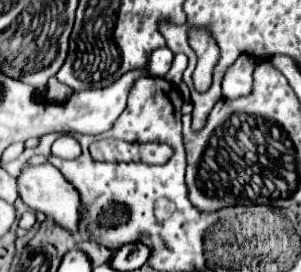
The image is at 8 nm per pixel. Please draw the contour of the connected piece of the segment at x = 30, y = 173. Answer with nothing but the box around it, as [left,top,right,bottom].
[18,164,80,236]

